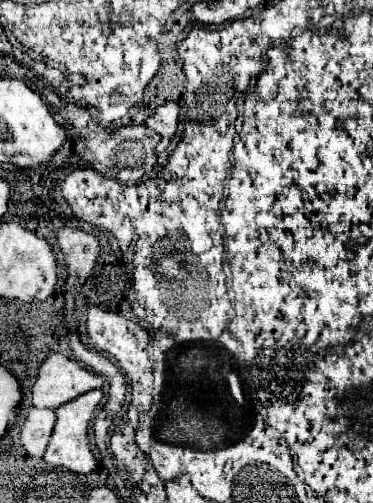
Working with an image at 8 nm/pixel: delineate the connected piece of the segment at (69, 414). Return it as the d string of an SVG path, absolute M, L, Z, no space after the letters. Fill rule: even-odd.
M92 390L80 398L74 398L72 402L66 402L64 406L56 408L56 424L54 424L54 430L50 436L50 446L44 454L44 460L48 464L64 466L78 474L88 474L96 468L96 460L94 460L94 456L90 452L90 444L88 444L88 422L92 420L92 414L98 408L100 400L102 400L102 390Z

